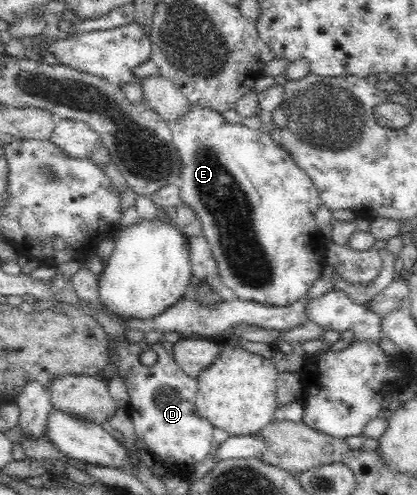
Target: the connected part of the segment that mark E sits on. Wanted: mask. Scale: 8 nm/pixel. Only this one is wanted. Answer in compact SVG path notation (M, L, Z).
M199 105L189 106L189 109L182 116L170 124L170 130L173 143L180 157L179 196L181 196L182 203L193 209L199 222L201 222L202 235L207 238L207 243L211 246L221 282L232 289L234 297L245 301L255 301L263 305L286 307L305 297L307 290L321 276L325 266L328 265L322 252L324 248L321 248L326 239L324 234L318 231L314 218L315 212L321 204L320 197L311 178L293 162L291 155L282 149L282 146L277 144L268 133L261 129L249 129L242 123L231 123L225 119L223 114L211 108L203 108Z

